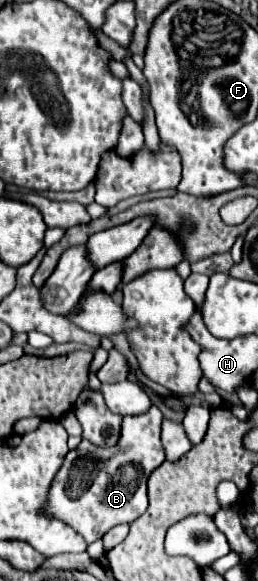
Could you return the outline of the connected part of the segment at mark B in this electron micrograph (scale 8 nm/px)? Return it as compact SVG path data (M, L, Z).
M153 405L147 413L123 419L119 441L113 447L97 447L83 439L77 449L67 453L63 467L51 485L49 513L71 525L85 543L103 537L113 525L133 523L147 509L149 473L165 461L161 421L163 415L159 407Z

